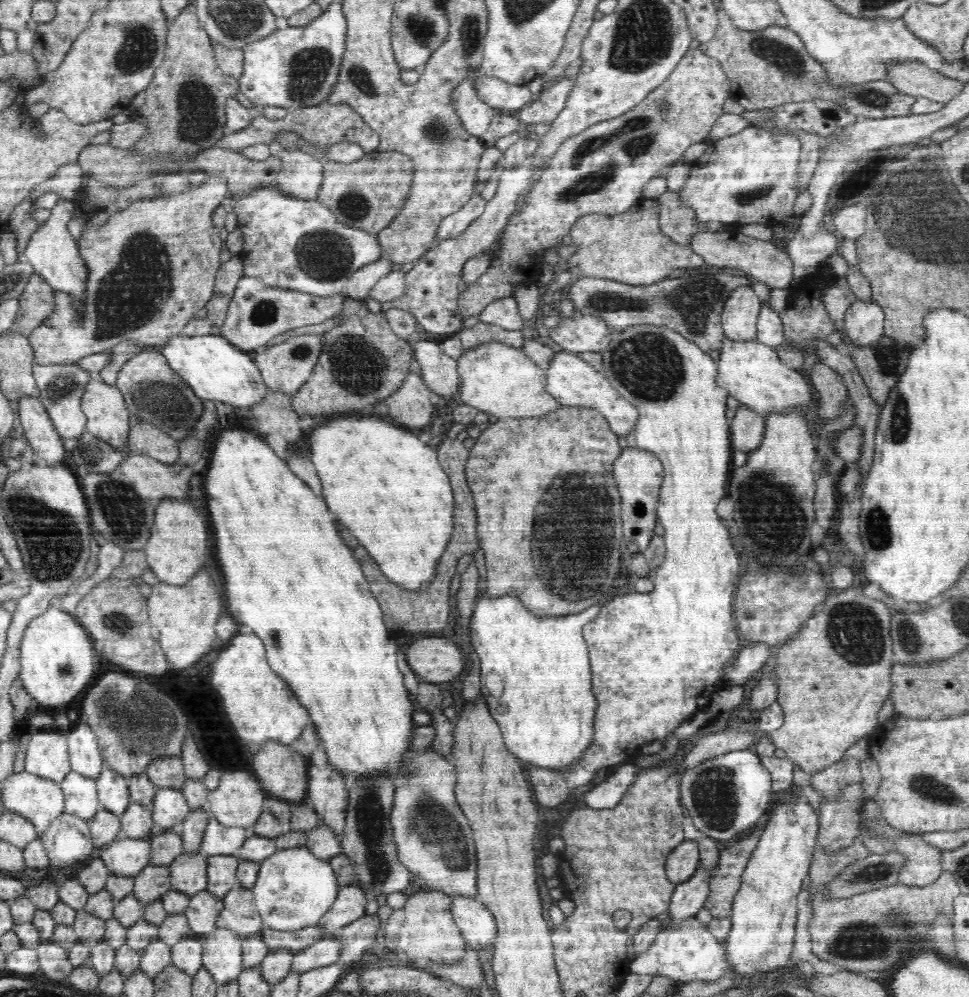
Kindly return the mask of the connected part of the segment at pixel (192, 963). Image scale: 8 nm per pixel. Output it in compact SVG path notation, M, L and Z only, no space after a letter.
M197 936L182 937L174 946L171 946L172 965L194 976L203 965L203 939Z

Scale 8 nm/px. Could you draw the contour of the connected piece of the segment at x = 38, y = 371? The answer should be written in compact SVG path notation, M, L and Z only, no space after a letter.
M74 364L63 365L36 365L33 368L33 377L39 388L38 400L51 416L55 429L62 438L79 438L86 431L87 417L81 409L83 394L90 382L90 372L74 366Z

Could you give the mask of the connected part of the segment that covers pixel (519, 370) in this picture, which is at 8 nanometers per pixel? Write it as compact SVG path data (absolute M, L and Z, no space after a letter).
M488 341L465 350L456 361L462 380L458 398L462 398L464 404L478 408L480 413L494 414L506 421L548 417L560 410L559 402L545 390L546 370L538 367L521 348Z

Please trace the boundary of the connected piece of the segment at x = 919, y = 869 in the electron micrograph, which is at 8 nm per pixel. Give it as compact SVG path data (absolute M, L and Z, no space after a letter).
M861 826L858 833L859 841L872 855L894 851L904 855L905 867L899 872L899 882L902 885L924 888L931 885L943 871L940 866L942 850L929 845L920 835L902 835L885 840L871 836Z

